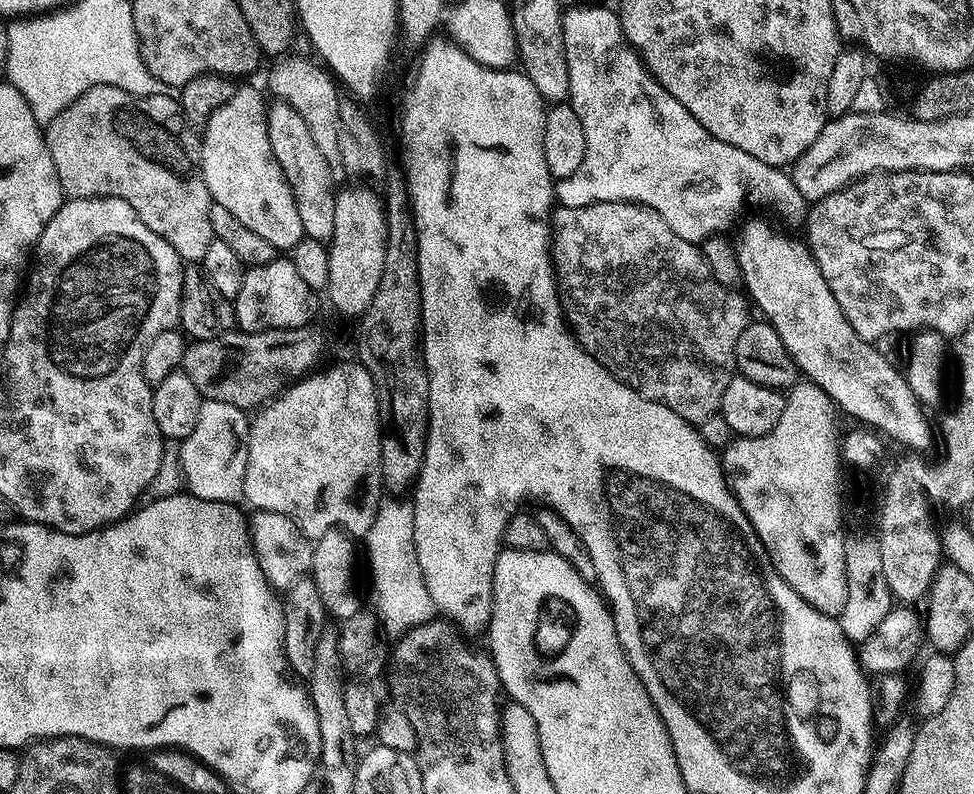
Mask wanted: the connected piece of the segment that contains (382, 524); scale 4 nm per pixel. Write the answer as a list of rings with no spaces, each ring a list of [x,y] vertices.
[[[381,499],[374,514],[366,543],[368,543],[368,572],[372,575],[372,605],[383,635],[388,638],[404,636],[411,628],[433,619],[437,615],[434,598],[426,590],[426,578],[422,566],[418,564],[418,554],[414,546],[416,519],[411,499]]]

